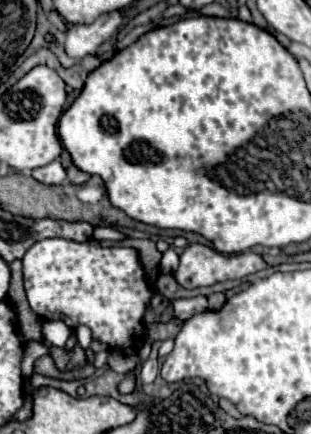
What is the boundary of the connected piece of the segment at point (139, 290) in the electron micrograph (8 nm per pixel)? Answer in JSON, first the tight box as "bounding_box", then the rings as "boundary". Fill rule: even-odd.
{"bounding_box":[22,238,152,352],"boundary":[[[46,238],[24,254],[22,266],[28,302],[42,320],[62,320],[68,328],[84,324],[96,340],[126,352],[142,336],[142,316],[152,288],[144,280],[144,270],[138,266],[134,250],[102,248],[94,240],[78,244],[64,238]]]}

